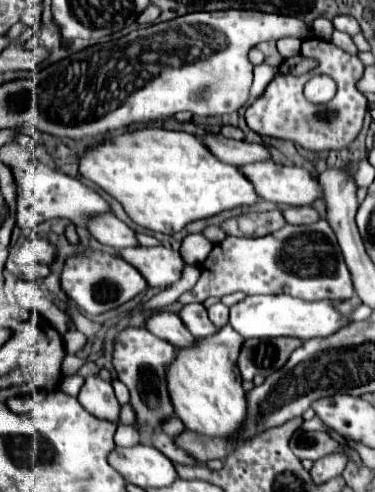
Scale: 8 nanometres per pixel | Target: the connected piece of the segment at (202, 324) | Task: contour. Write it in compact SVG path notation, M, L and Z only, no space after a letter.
M191 303L191 305L183 305L179 311L179 317L185 321L187 329L195 335L195 337L207 337L217 333L217 329L213 327L213 323L207 317L207 309L201 303Z

